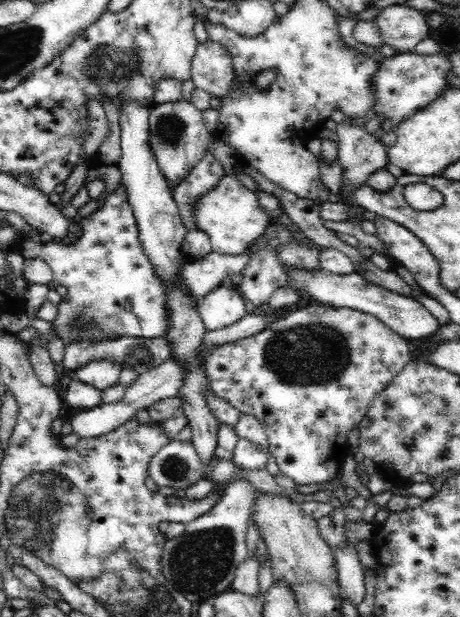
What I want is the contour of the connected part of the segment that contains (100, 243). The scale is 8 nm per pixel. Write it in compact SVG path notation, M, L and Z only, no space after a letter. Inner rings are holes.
M122 186L114 190L107 198L104 199L104 203L100 205L97 209L91 212L89 215L85 216L80 222L82 234L81 236L71 244L64 245L63 242L54 243L51 241L32 241L26 240L20 244L20 251L24 259L39 258L43 260L52 269L53 272L53 284L63 284L68 289L67 296L64 300L58 304L58 315L54 320L53 324L56 327L56 334L59 337L64 338L64 342L76 340L80 341L76 337L76 329L74 329L74 319L82 319L83 322L93 322L95 328L103 334L103 336L119 336L119 337L136 337L136 338L146 338L153 339L158 337L163 337L166 328L168 328L168 321L166 316L166 311L164 308L163 298L165 295L165 290L163 289L163 284L161 284L160 279L154 274L152 265L148 262L148 259L144 256L141 251L138 239L137 239L137 226L135 223L135 218L132 209L129 207L128 199L126 199L126 191Z

